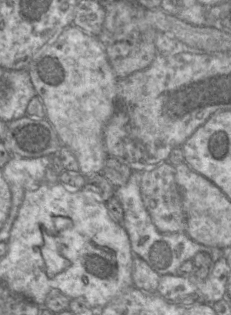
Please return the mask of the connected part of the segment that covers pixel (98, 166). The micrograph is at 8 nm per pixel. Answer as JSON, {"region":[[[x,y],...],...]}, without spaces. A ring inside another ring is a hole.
{"region":[[[70,25],[62,30],[57,39],[45,46],[27,70],[44,106],[45,118],[55,129],[62,145],[75,155],[80,174],[85,177],[102,174],[109,157],[104,131],[114,112],[119,80],[103,44],[96,36]]]}

